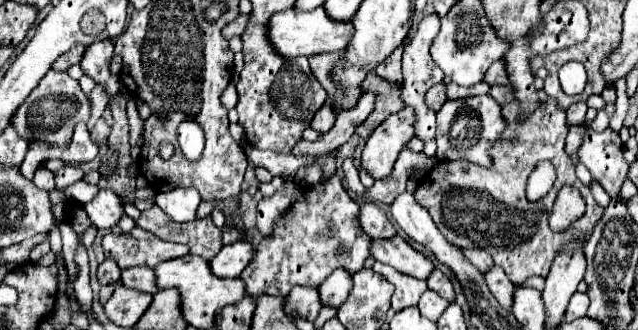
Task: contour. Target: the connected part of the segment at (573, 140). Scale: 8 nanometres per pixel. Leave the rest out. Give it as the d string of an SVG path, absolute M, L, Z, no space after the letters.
M576 124L576 126L572 126L572 128L570 128L570 132L568 132L568 140L566 140L566 150L568 150L568 152L572 152L572 154L574 154L574 152L580 148L584 132L586 132L584 124Z

